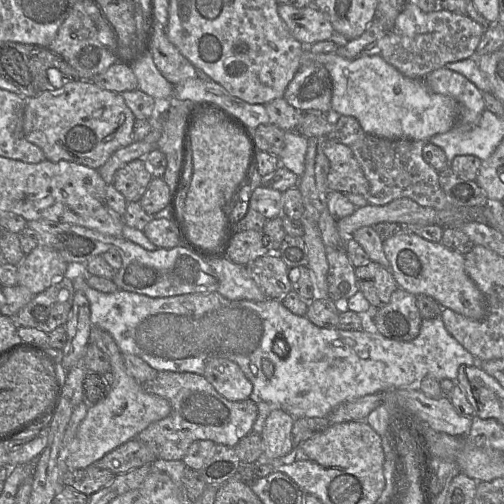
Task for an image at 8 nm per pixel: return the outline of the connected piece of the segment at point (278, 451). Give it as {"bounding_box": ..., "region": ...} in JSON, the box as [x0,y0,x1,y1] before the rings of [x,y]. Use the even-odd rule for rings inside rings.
{"bounding_box":[260,409,294,459],"region":[[[273,409],[270,412],[260,433],[265,458],[275,459],[285,456],[294,448],[291,437],[294,420],[283,409]]]}

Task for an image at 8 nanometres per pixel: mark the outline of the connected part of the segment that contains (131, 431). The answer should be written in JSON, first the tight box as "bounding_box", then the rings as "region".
{"bounding_box":[66,325,171,470],"region":[[[92,325],[90,331],[90,343],[94,343],[109,358],[111,371],[114,374],[114,381],[111,387],[108,388],[108,392],[102,400],[96,404],[89,405],[86,416],[80,423],[75,438],[70,446],[70,452],[66,459],[66,466],[68,470],[78,470],[90,466],[117,447],[133,438],[136,438],[137,435],[152,422],[167,417],[171,412],[171,405],[167,399],[146,392],[143,389],[142,384],[140,384],[128,373],[124,364],[123,354],[110,333]]]}

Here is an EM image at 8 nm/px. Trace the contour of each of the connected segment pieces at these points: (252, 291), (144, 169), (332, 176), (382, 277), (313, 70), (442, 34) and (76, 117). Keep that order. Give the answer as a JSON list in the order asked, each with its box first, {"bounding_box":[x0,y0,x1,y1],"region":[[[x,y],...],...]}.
[{"bounding_box":[209,258,268,302],"region":[[[227,258],[209,259],[218,280],[218,293],[229,300],[248,300],[261,302],[268,298],[247,274],[244,266],[235,264]]]},{"bounding_box":[112,158,152,202],"region":[[[139,158],[119,168],[112,184],[127,202],[139,202],[152,178],[147,162],[144,158]]]},{"bounding_box":[323,138,369,198],"region":[[[327,138],[323,151],[330,163],[330,170],[327,175],[328,189],[343,194],[359,194],[367,198],[369,182],[350,146]]]},{"bounding_box":[355,261,399,309],"region":[[[370,261],[367,265],[355,268],[355,276],[359,290],[375,309],[384,307],[390,301],[392,293],[399,288],[390,269],[384,268],[373,261]]]},{"bounding_box":[283,63,332,113],"region":[[[305,63],[288,84],[283,98],[295,109],[327,113],[332,110],[332,90],[332,78],[327,69],[320,63]]]},{"bounding_box":[336,1,485,80],"region":[[[412,1],[398,15],[392,29],[383,28],[373,19],[361,36],[338,47],[336,53],[347,59],[378,55],[405,77],[424,80],[430,72],[449,62],[474,57],[485,30],[483,25],[467,16],[442,8],[423,12]]]},{"bounding_box":[23,80,135,170],"region":[[[77,80],[65,84],[58,90],[46,91],[36,97],[27,98],[23,133],[29,142],[43,151],[47,160],[65,160],[97,170],[114,152],[134,142],[135,120],[133,112],[120,93],[100,88],[89,80]]]}]

